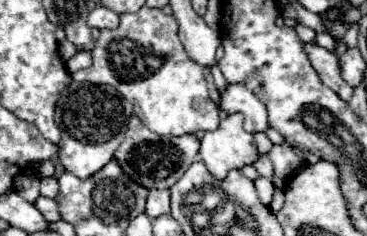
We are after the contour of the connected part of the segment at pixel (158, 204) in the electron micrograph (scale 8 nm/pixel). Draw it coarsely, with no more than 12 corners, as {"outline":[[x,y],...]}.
{"outline":[[150,191],[144,213],[170,213],[170,191]]}

